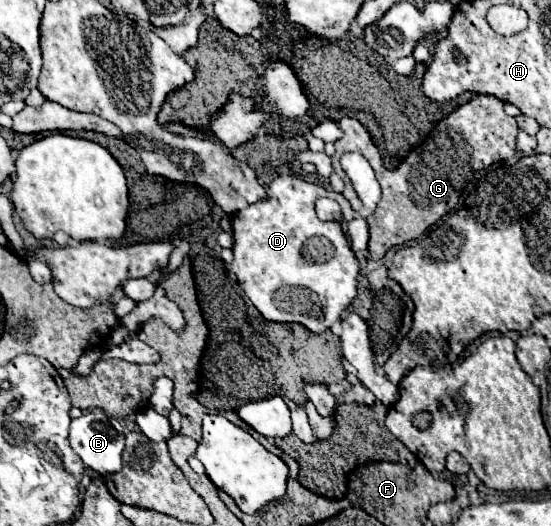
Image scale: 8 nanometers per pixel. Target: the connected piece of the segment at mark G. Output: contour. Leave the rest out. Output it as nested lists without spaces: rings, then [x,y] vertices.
[[[475,94],[467,104],[459,106],[455,112],[451,112],[447,118],[443,118],[433,132],[427,136],[423,144],[411,150],[407,160],[395,170],[387,170],[383,166],[383,160],[369,138],[369,132],[357,118],[341,118],[339,128],[343,136],[335,142],[335,154],[331,156],[333,170],[343,178],[345,190],[343,196],[349,200],[349,204],[359,210],[355,204],[357,198],[353,196],[351,182],[347,174],[341,170],[339,158],[345,152],[359,152],[363,154],[369,164],[375,170],[375,176],[381,184],[381,200],[377,204],[377,210],[367,218],[369,224],[369,254],[371,260],[381,260],[385,252],[393,246],[405,244],[413,238],[419,238],[429,226],[433,226],[443,214],[453,210],[459,202],[459,196],[467,182],[475,176],[473,168],[483,170],[495,162],[509,160],[515,154],[515,138],[519,132],[519,126],[513,116],[507,116],[503,112],[503,102],[495,96],[487,94]]]

